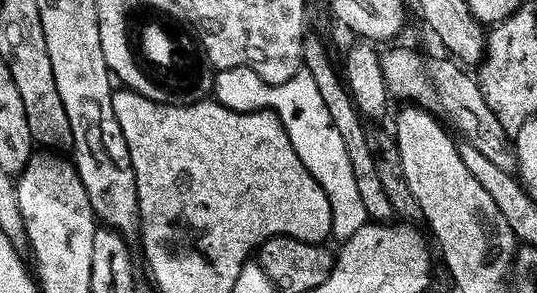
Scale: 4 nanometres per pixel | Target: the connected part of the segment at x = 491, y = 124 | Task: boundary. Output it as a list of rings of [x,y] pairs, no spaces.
[[[394,46],[386,51],[383,49],[380,59],[384,84],[391,96],[395,99],[403,98],[403,103],[421,106],[431,114],[441,116],[451,127],[454,125],[462,133],[460,136],[463,141],[478,148],[481,155],[486,156],[496,167],[502,168],[507,174],[517,171],[511,135],[504,132],[500,120],[496,120],[492,108],[488,108],[473,73],[467,72],[454,60],[426,63],[416,51],[406,46]]]

